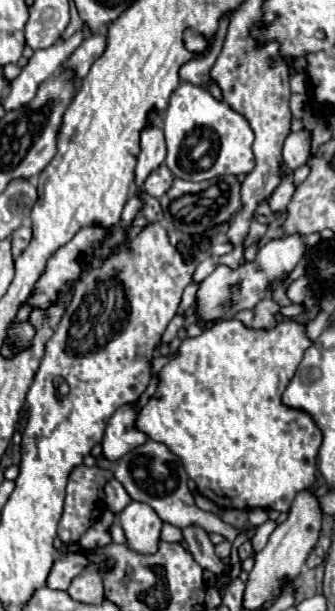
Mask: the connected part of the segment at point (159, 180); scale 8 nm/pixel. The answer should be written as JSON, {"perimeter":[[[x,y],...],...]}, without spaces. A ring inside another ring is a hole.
{"perimeter":[[[161,164],[155,172],[151,172],[151,176],[147,176],[145,184],[143,184],[143,190],[149,194],[149,196],[155,196],[155,198],[161,198],[169,188],[171,188],[171,182],[173,182],[173,174],[171,170]]]}

